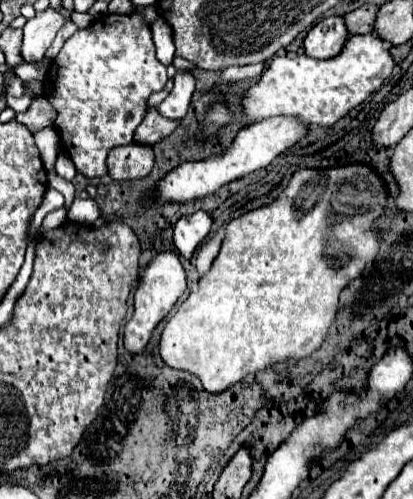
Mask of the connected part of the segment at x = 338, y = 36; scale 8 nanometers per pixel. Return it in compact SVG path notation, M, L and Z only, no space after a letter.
M328 17L308 31L304 39L304 51L308 57L314 59L330 59L342 51L346 39L348 39L348 31L344 19Z

